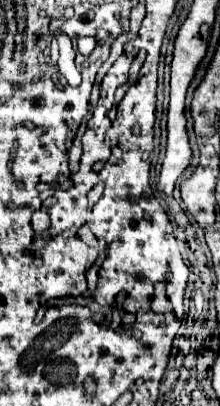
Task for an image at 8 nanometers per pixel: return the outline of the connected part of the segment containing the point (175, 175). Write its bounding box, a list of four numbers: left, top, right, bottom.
[160,84,192,196]

